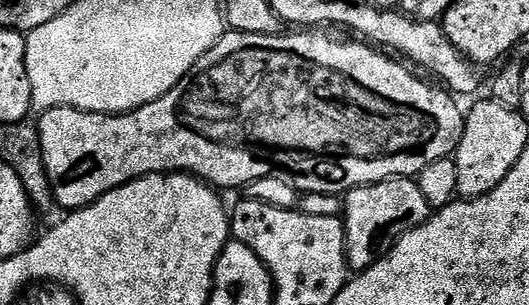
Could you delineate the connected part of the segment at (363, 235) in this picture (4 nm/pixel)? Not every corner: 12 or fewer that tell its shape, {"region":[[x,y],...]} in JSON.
{"region":[[416,179],[343,196],[345,257],[366,272],[431,209]]}

